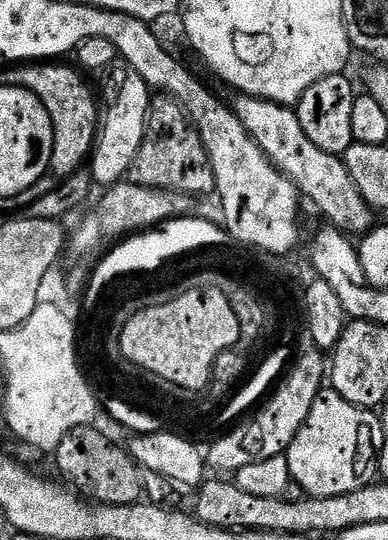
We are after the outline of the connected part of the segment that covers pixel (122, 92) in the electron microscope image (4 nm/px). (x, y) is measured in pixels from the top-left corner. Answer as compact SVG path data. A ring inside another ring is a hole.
M133 71L119 84L111 105L105 108L101 116L101 127L97 133L94 149L89 157L89 171L96 185L112 186L118 184L130 173L131 165L143 141L147 129L147 111L151 109L152 89Z

